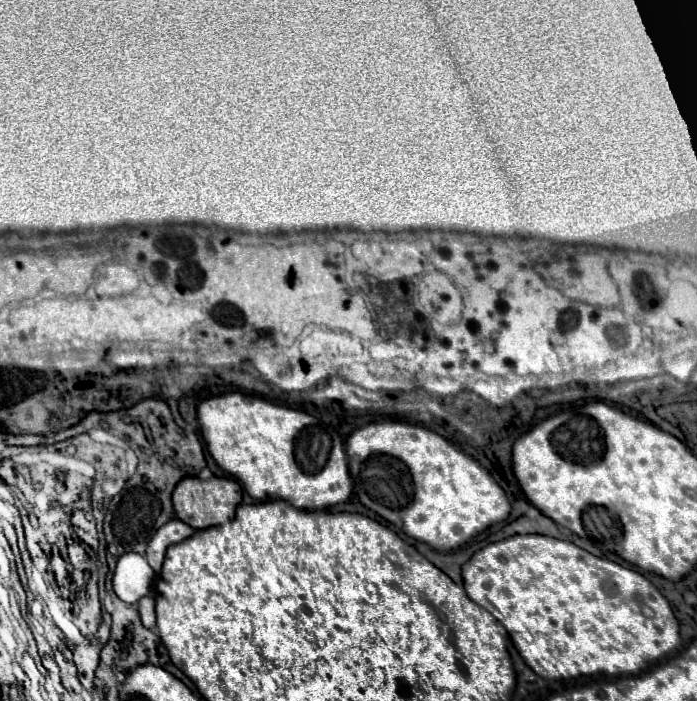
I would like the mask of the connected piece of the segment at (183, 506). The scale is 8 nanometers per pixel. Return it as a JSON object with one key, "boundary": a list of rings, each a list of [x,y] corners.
{"boundary":[[[184,477],[174,489],[172,501],[178,519],[194,529],[206,529],[234,519],[234,511],[242,503],[242,487],[238,485],[238,481],[228,477],[210,477],[206,481],[198,477]]]}

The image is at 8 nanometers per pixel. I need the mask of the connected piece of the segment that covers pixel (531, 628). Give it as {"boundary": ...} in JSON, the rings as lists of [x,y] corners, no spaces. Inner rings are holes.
{"boundary":[[[512,535],[508,539],[496,541],[486,545],[484,549],[476,551],[464,565],[462,565],[462,579],[464,579],[464,591],[466,595],[478,603],[480,607],[484,607],[486,611],[490,611],[494,618],[504,625],[504,629],[508,631],[514,647],[518,649],[518,653],[522,655],[522,659],[526,661],[526,665],[540,677],[544,679],[572,679],[578,675],[592,675],[592,673],[606,673],[610,677],[620,677],[620,675],[638,675],[640,671],[644,671],[652,661],[662,659],[664,655],[670,655],[672,651],[676,651],[680,647],[680,633],[678,633],[678,621],[668,605],[668,601],[660,595],[660,591],[648,581],[644,579],[640,573],[626,569],[614,561],[596,557],[584,549],[580,549],[578,545],[570,543],[570,541],[560,541],[554,537],[546,537],[546,535]],[[642,607],[648,607],[652,611],[652,615],[644,615]]]}

